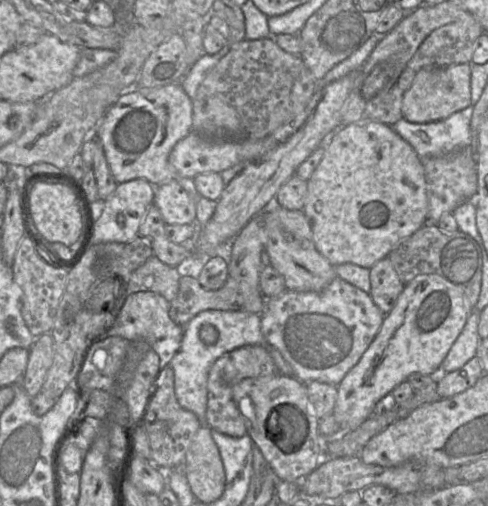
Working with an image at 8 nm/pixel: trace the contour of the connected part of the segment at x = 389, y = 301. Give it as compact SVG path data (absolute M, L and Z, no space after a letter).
M388 257L370 268L370 296L374 304L386 315L395 306L404 284L399 279Z

